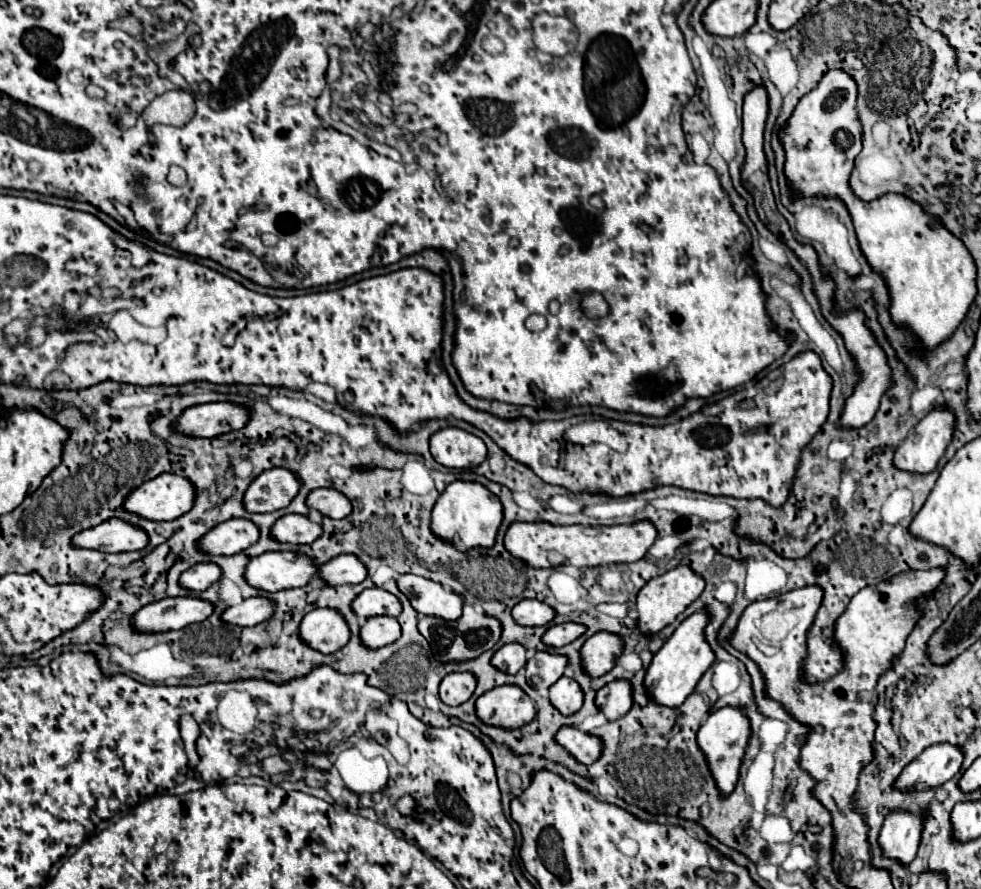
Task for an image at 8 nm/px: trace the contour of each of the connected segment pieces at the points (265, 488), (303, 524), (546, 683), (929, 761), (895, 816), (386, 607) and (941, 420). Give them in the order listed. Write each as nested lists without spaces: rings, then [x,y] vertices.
[[[270,468],[262,472],[244,492],[244,508],[248,512],[274,512],[286,508],[298,494],[300,480],[294,472],[284,468]]]
[[[286,514],[278,518],[270,530],[270,536],[274,536],[274,540],[290,544],[312,544],[320,534],[320,524],[300,514]]]
[[[536,652],[526,660],[526,680],[530,686],[534,686],[538,692],[550,688],[564,672],[566,668],[566,656],[552,656],[548,652]]]
[[[936,744],[926,748],[916,760],[912,760],[894,780],[894,788],[900,792],[922,792],[936,788],[956,776],[962,766],[962,752],[950,744]]]
[[[892,812],[878,834],[878,844],[884,858],[894,858],[900,864],[910,864],[916,856],[922,832],[922,818],[916,812]]]
[[[368,588],[362,590],[356,598],[354,598],[354,614],[364,620],[364,618],[372,618],[372,616],[398,616],[402,612],[402,606],[398,602],[396,596],[392,596],[390,592],[382,590],[382,588]]]
[[[932,410],[924,416],[906,440],[894,452],[894,468],[912,472],[912,474],[928,474],[936,468],[940,456],[950,444],[950,436],[954,430],[954,416],[946,410]]]

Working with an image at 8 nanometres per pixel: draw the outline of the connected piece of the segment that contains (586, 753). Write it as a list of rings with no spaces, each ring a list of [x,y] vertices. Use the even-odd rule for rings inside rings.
[[[564,726],[556,732],[554,740],[570,752],[580,764],[592,764],[602,752],[602,742],[590,734],[584,734],[572,726]]]

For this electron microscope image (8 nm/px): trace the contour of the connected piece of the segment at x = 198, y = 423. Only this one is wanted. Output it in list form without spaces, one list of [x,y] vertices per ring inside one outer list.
[[[214,402],[192,406],[174,420],[174,432],[186,432],[186,436],[214,438],[216,432],[232,432],[248,422],[248,410],[228,402]]]

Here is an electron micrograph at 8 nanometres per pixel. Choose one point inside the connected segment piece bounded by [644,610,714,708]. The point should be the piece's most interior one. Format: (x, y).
(675, 670)

